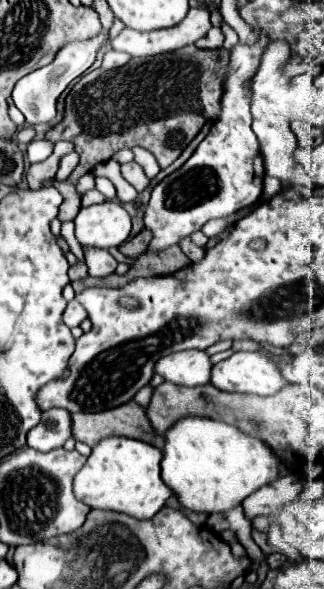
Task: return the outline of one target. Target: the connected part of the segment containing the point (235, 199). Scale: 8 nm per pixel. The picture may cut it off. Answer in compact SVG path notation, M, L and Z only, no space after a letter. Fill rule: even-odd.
M260 34L256 46L248 48L236 44L232 48L230 64L226 70L220 118L214 122L210 134L200 142L190 160L180 170L166 176L152 190L152 198L144 214L146 228L154 232L150 250L164 250L172 244L178 244L182 236L190 236L192 232L200 230L208 220L230 216L240 208L252 206L262 196L262 182L266 172L258 138L252 132L250 94L244 82L258 70L260 56L266 44L268 40L264 40L264 36Z

